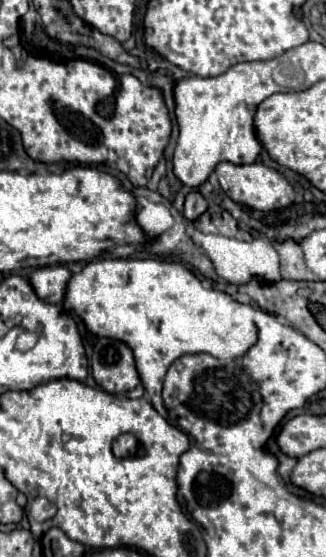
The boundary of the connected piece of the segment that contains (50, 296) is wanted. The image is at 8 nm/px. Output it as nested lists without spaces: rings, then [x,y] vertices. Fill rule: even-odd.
[[[51,265],[36,269],[30,275],[30,281],[32,281],[32,287],[36,289],[36,295],[42,301],[58,305],[66,297],[66,285],[68,285],[70,277],[72,277],[72,271],[66,266]]]

